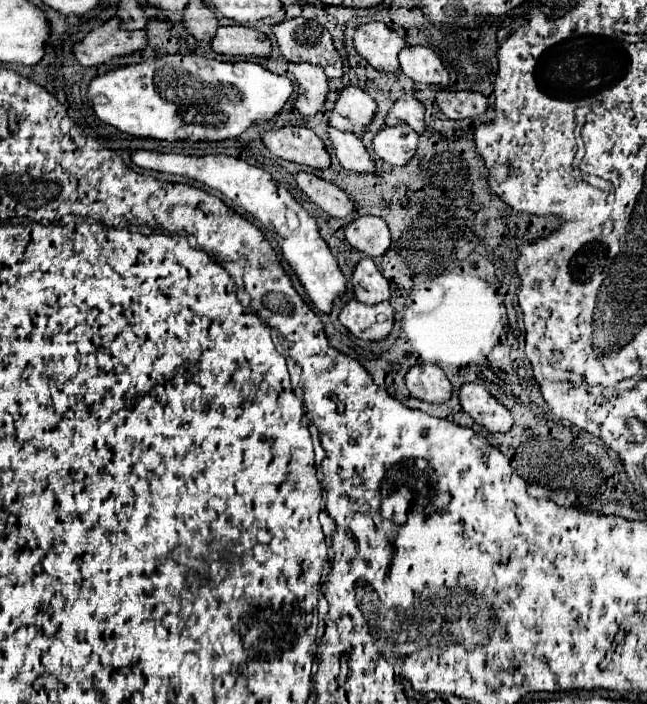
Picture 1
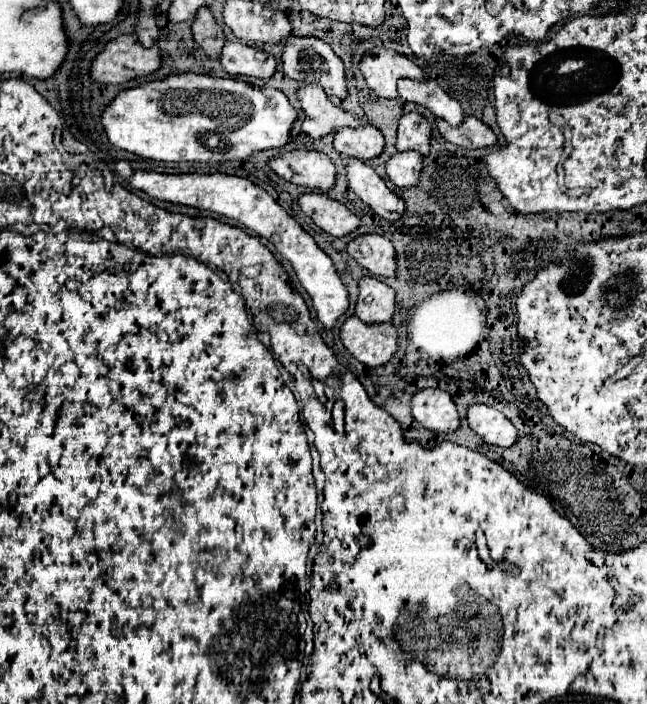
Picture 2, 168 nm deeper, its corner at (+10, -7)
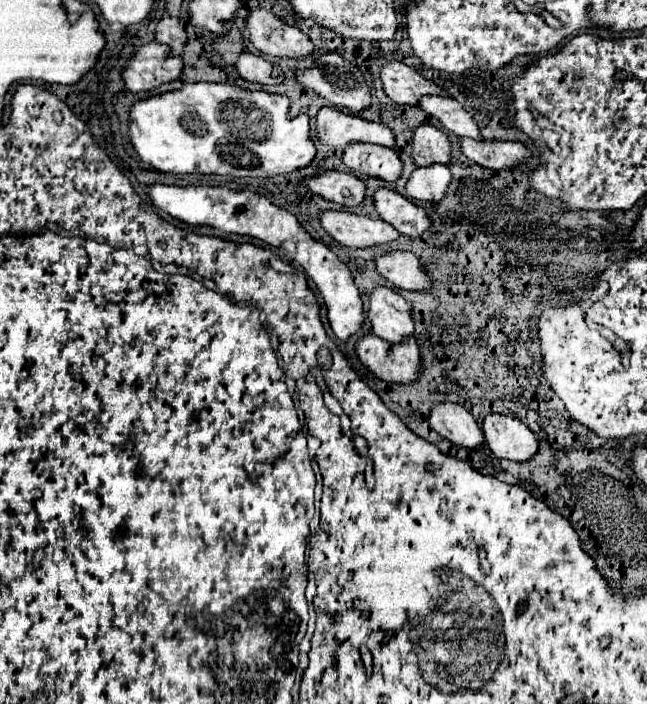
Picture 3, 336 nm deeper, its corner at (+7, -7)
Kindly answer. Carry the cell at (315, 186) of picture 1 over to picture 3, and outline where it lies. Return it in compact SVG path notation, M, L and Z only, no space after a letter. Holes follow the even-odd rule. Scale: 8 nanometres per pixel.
M324 212L322 228L342 246L368 248L396 242L400 234L384 220L356 216L350 212Z

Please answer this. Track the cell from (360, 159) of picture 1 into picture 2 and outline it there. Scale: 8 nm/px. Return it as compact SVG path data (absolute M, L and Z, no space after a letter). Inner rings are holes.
M345 158L345 172L347 172L349 188L379 216L393 222L403 214L405 202L397 194L393 194L387 188L385 180L363 160Z

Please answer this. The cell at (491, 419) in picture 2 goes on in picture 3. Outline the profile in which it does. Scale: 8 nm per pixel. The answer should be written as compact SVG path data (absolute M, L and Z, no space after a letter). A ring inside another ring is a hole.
M488 414L482 428L486 434L486 444L498 458L528 462L538 452L536 434L512 416Z

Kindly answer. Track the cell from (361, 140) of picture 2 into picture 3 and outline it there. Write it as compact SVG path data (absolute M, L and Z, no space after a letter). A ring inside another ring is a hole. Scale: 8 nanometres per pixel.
M348 146L344 150L344 164L362 176L386 182L396 182L402 176L402 162L398 154L394 150L386 150L384 146Z

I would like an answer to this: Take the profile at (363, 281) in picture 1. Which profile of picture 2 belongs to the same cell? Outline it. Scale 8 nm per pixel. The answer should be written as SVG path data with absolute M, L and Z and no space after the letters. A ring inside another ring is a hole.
M363 276L359 280L359 298L355 304L355 314L363 322L391 322L395 312L395 292L391 286L379 282L377 278Z

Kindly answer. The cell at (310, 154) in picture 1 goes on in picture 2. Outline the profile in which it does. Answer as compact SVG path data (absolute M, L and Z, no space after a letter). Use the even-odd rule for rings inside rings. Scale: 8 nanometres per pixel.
M291 150L269 160L269 166L281 178L319 190L329 190L335 182L333 162L317 150Z

